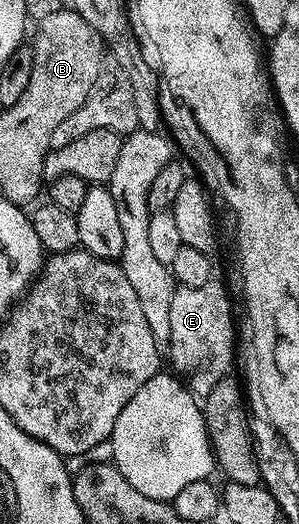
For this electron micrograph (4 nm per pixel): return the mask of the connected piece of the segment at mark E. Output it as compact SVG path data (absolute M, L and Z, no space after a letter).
M218 281L201 285L197 289L176 286L173 305L169 305L169 350L175 365L174 374L186 383L192 395L202 397L213 390L217 381L232 374L231 362L235 359L235 323L231 320L231 299Z

